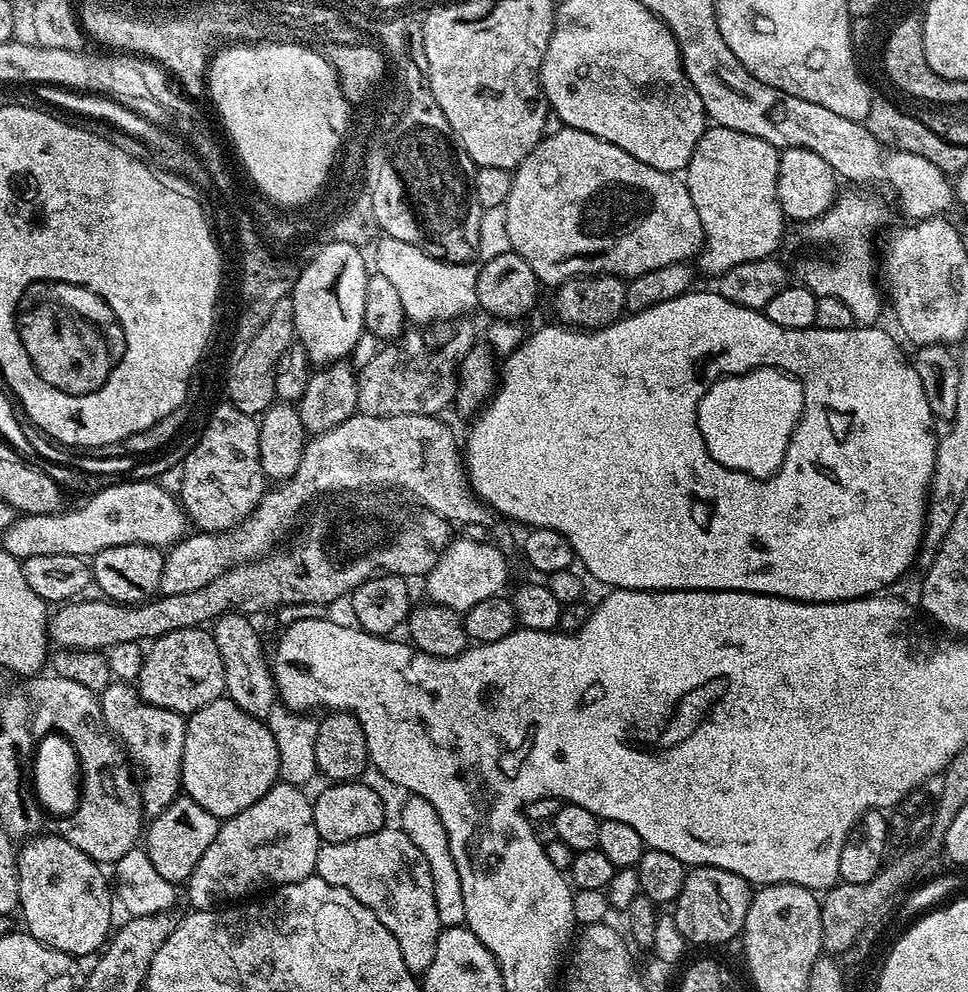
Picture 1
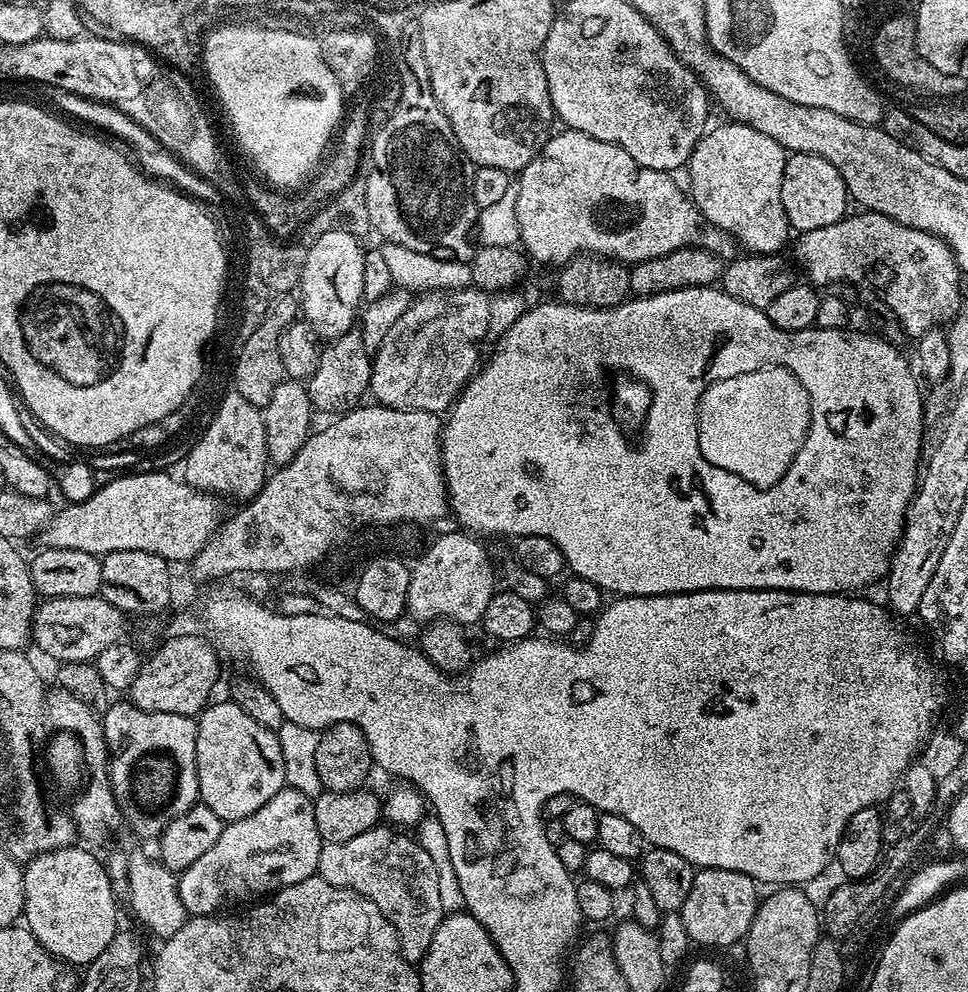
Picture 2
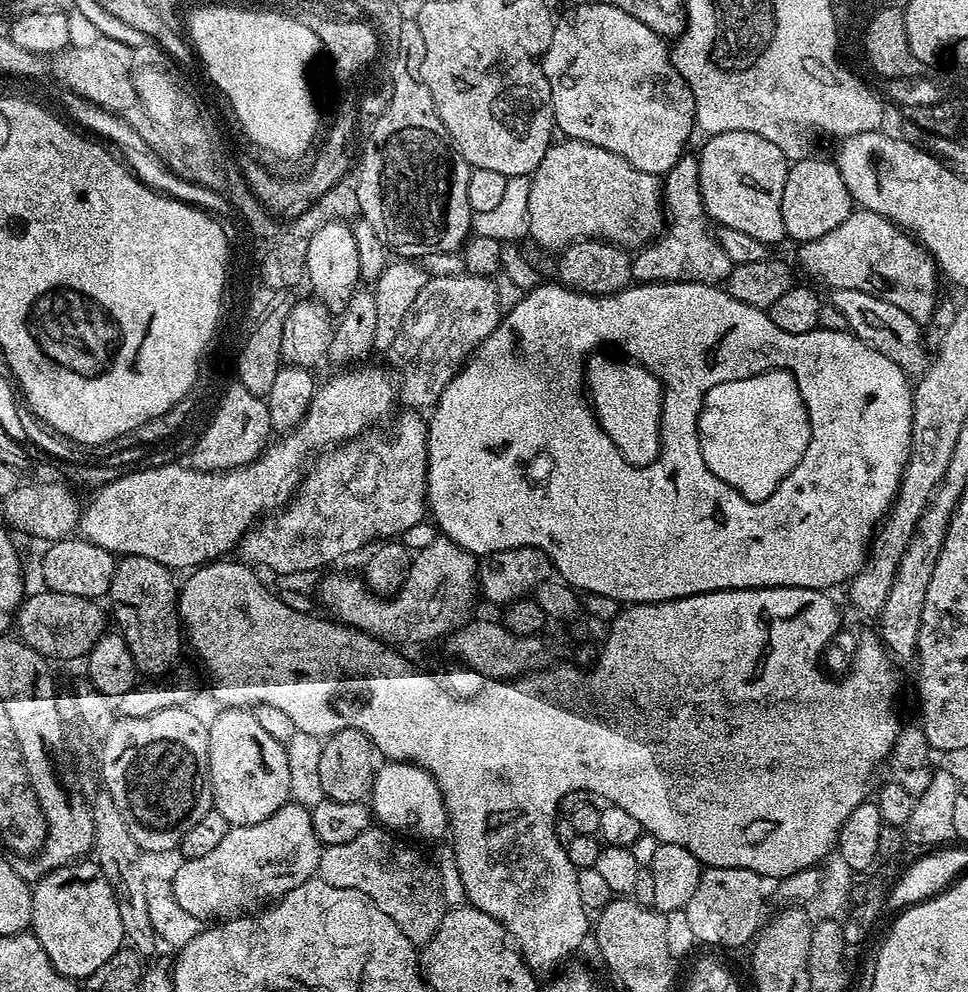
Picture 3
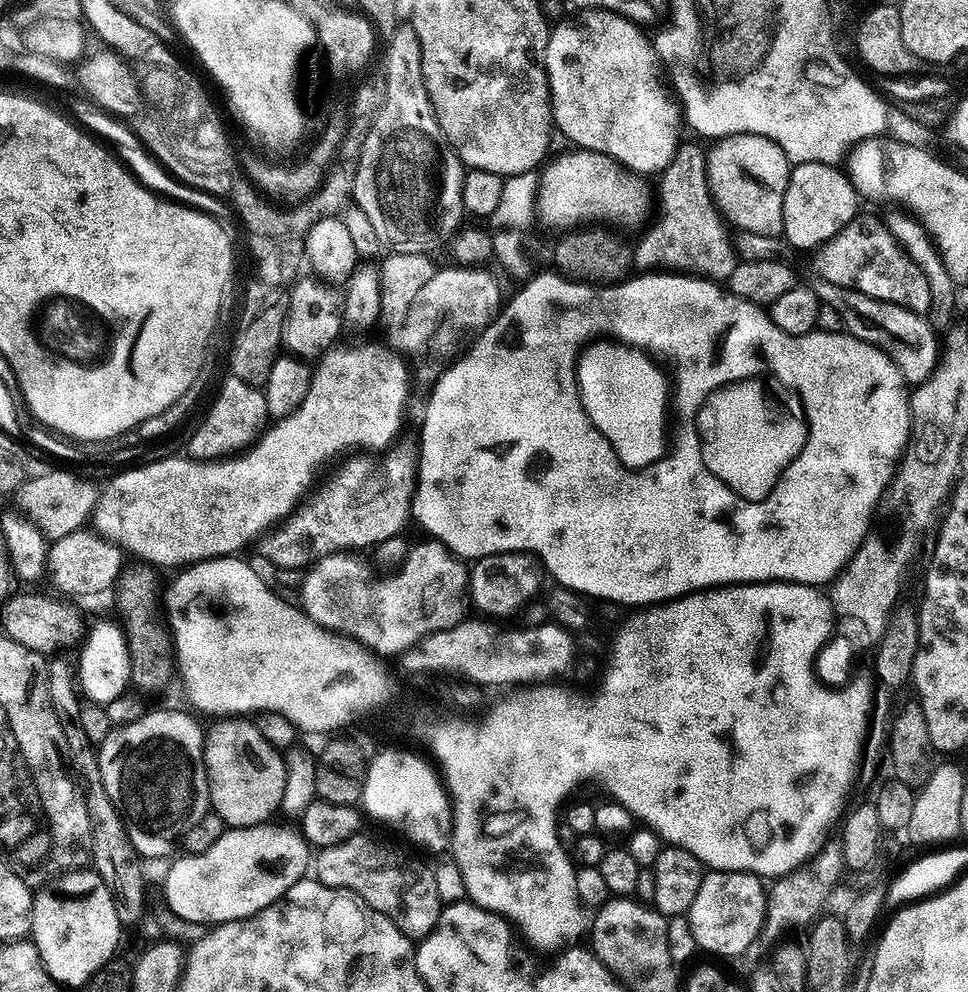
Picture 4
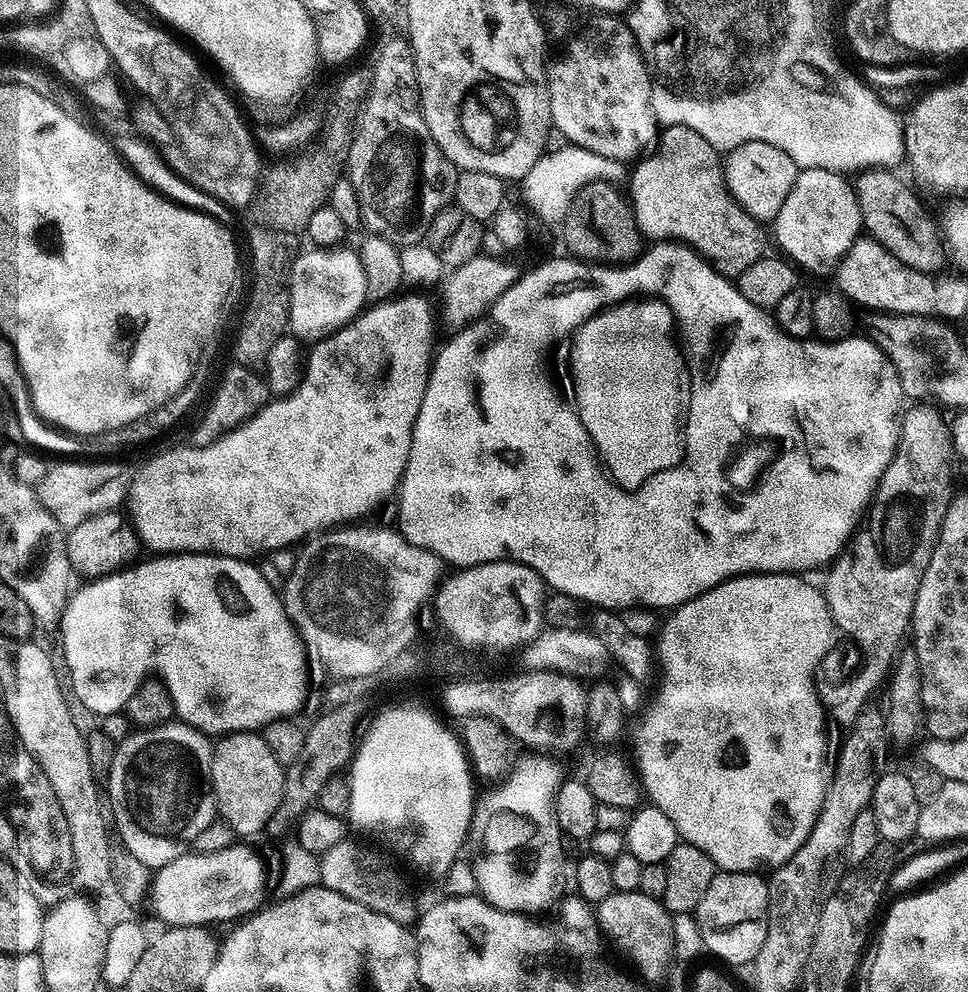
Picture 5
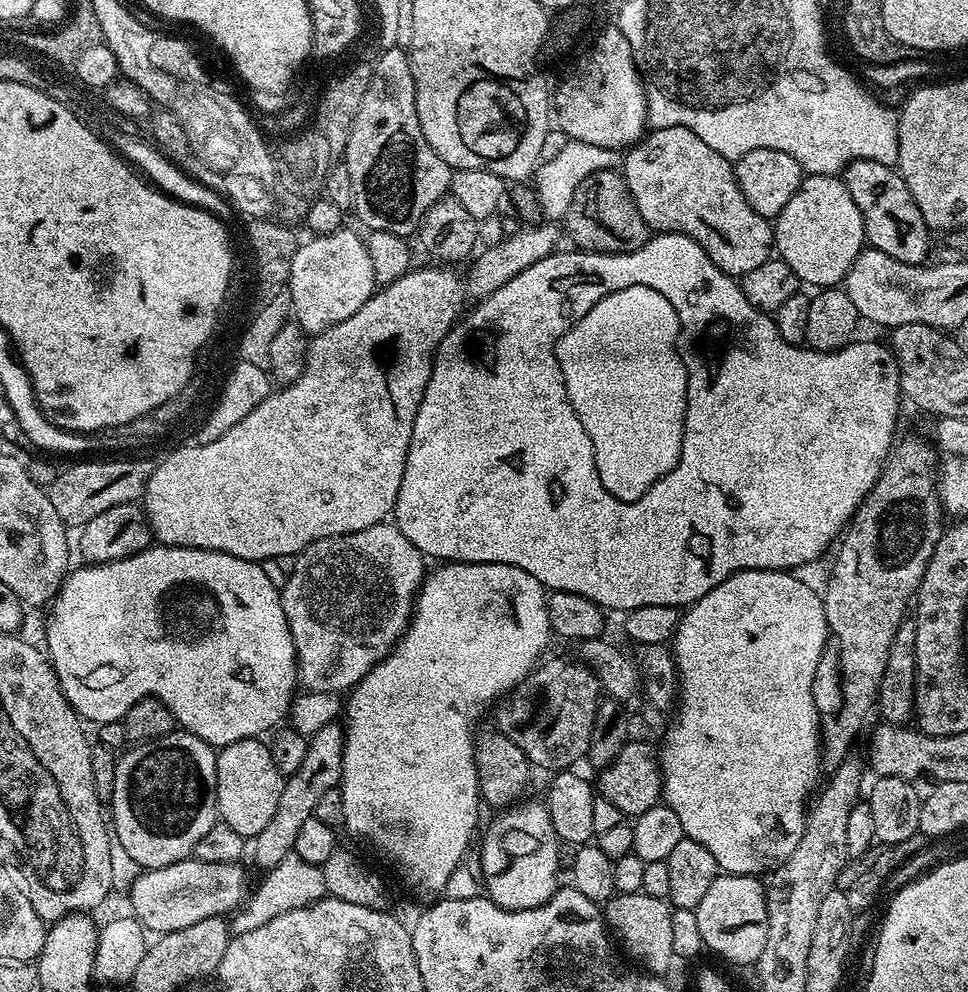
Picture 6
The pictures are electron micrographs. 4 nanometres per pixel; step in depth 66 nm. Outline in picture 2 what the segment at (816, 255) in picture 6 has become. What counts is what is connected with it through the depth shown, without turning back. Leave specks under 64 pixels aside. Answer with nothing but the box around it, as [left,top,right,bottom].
[782,152,850,233]

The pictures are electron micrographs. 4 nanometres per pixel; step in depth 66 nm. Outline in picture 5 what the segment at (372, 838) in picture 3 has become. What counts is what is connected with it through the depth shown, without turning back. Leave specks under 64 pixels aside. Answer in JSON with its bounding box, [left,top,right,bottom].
[320,838,417,926]

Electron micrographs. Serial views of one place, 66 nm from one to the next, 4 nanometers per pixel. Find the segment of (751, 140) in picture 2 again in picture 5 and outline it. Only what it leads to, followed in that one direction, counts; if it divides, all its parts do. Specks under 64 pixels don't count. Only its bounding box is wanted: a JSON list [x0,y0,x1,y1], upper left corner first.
[722,142,798,222]

